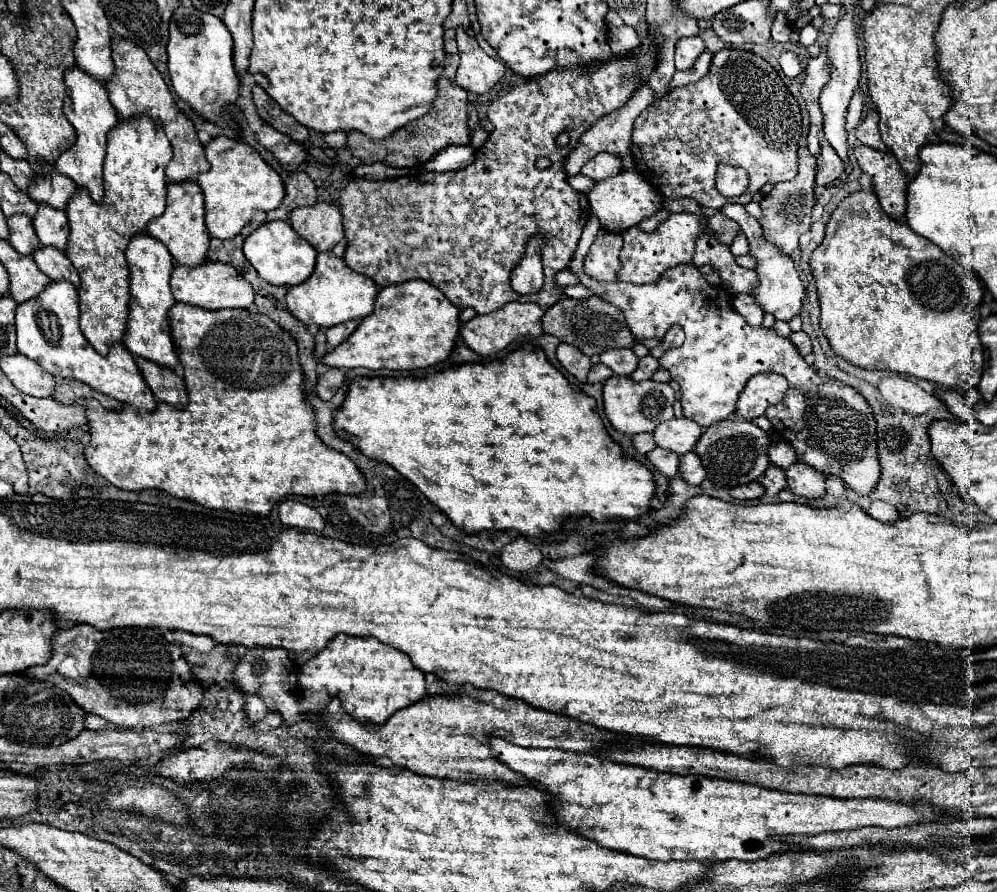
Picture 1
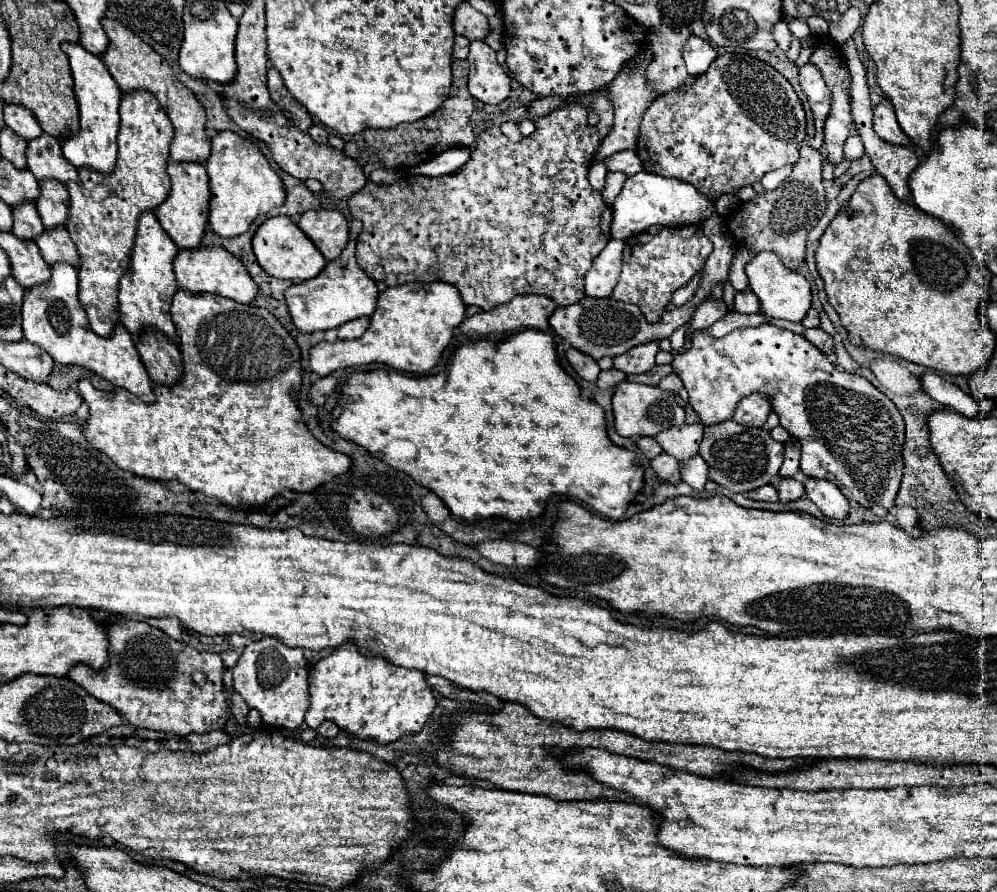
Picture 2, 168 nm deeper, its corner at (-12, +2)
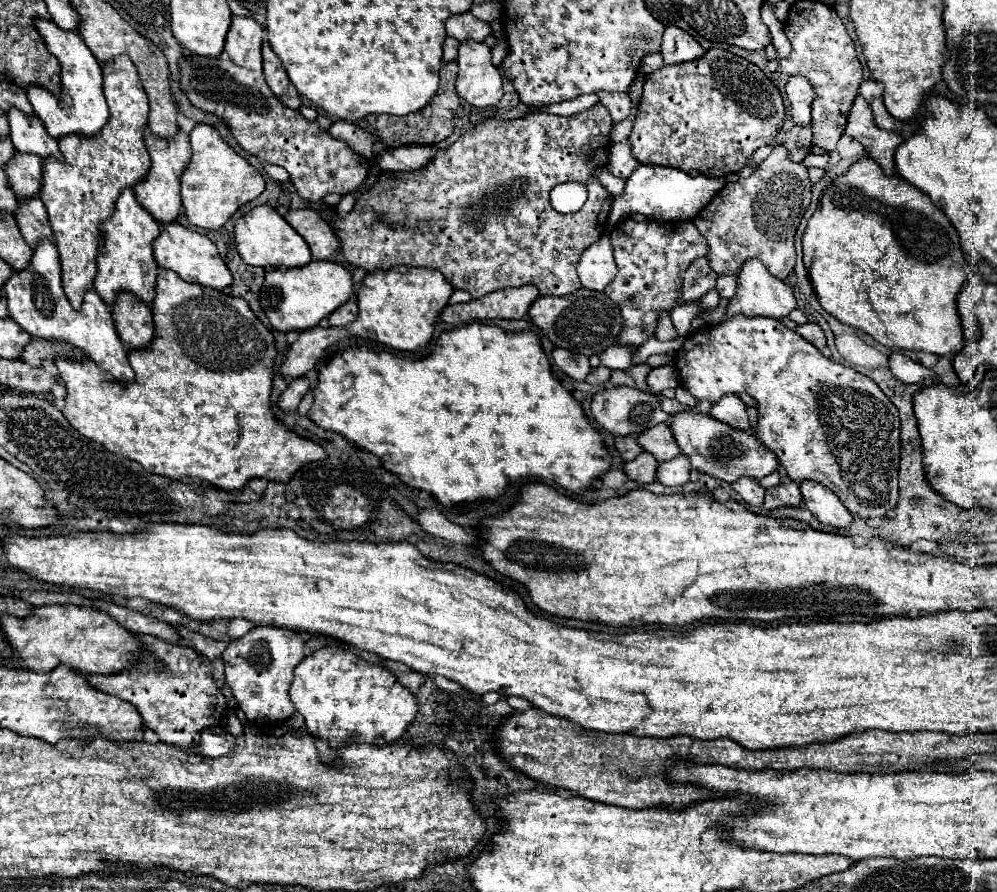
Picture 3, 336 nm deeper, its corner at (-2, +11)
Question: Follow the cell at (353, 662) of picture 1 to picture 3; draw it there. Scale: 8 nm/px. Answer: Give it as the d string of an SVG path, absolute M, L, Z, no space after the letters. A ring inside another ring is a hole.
M325 646L307 656L295 668L289 696L295 710L303 714L309 734L319 738L315 746L327 764L335 760L331 750L341 748L347 742L367 742L375 746L395 742L407 732L419 710L417 698L397 680L393 672L363 660L341 646Z

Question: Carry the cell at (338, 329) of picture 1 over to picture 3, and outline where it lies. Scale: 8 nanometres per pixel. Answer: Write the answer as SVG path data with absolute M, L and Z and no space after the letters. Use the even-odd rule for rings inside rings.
M347 302L343 306L339 306L339 310L335 310L327 322L329 326L347 326L357 318L357 304L355 302Z

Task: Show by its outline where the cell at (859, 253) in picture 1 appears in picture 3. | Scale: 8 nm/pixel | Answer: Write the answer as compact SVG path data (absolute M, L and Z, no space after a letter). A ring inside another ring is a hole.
M869 156L855 162L847 174L835 178L823 190L819 208L809 218L803 234L803 262L819 304L839 322L863 330L891 350L931 352L949 358L963 350L965 338L957 312L957 294L969 278L969 264L963 256L957 230L921 190L905 180L885 176ZM897 210L911 214L909 222L913 226L909 226L907 220L899 224L893 218Z

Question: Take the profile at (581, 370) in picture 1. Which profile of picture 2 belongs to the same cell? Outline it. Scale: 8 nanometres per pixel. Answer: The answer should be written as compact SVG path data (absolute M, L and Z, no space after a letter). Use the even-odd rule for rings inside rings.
M567 349L565 357L567 357L567 361L571 363L571 367L575 369L575 373L581 379L585 379L585 381L597 381L597 375L599 375L601 369L599 369L599 365L597 365L595 359L589 359L589 357L581 355L575 349Z

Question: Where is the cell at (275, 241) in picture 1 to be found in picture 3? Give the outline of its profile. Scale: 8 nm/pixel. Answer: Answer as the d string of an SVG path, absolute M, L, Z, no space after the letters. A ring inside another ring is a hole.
M257 206L235 222L235 244L237 244L241 258L251 266L297 268L313 260L307 242L303 242L303 238L295 234L295 230L291 230L285 218L279 216L277 210L271 206Z

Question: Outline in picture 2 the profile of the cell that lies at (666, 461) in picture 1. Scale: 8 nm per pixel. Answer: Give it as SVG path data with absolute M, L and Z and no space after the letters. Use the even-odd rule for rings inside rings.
M665 453L657 455L655 459L651 459L651 467L661 481L667 481L667 483L679 483L681 481L679 463L671 455L665 455Z

